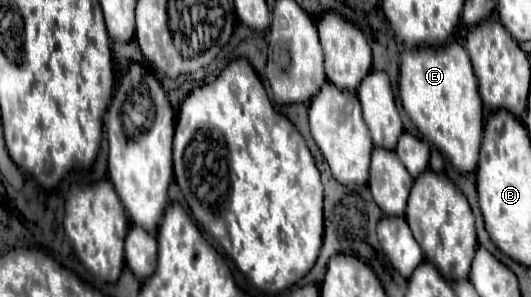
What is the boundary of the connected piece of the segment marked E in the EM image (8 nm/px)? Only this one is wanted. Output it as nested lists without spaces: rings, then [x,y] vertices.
[[[451,41],[443,49],[403,51],[399,93],[405,113],[415,123],[419,133],[433,143],[459,173],[475,173],[483,139],[483,103],[479,101],[477,79],[465,47]]]

